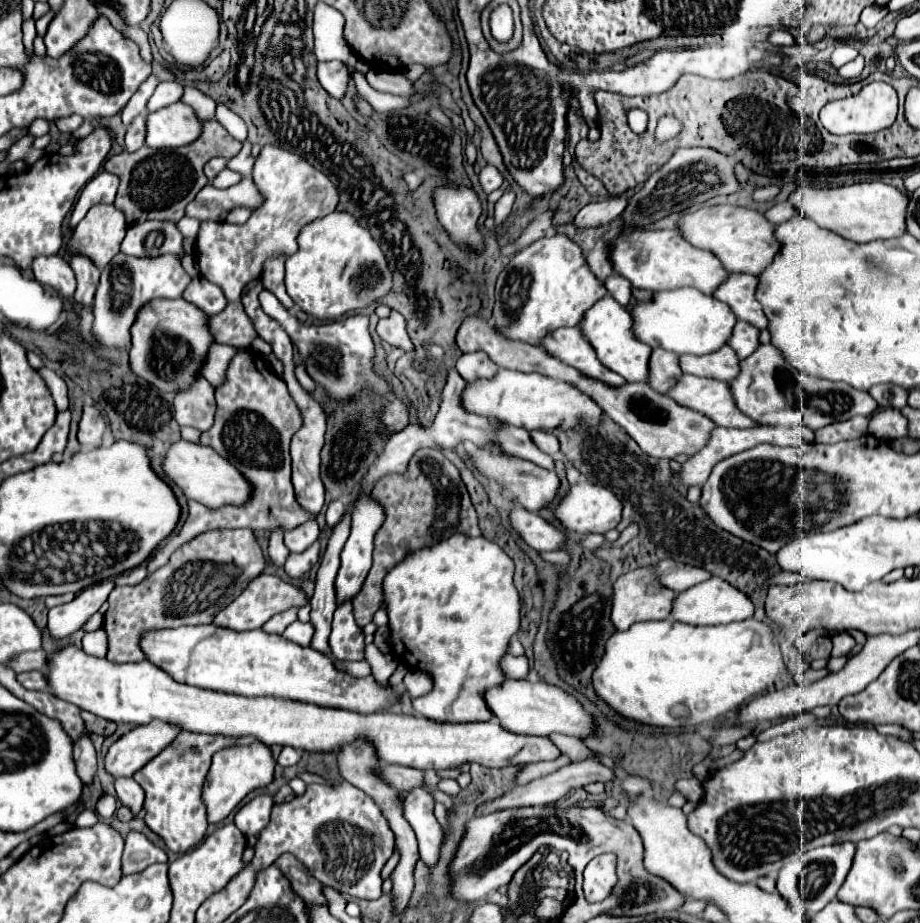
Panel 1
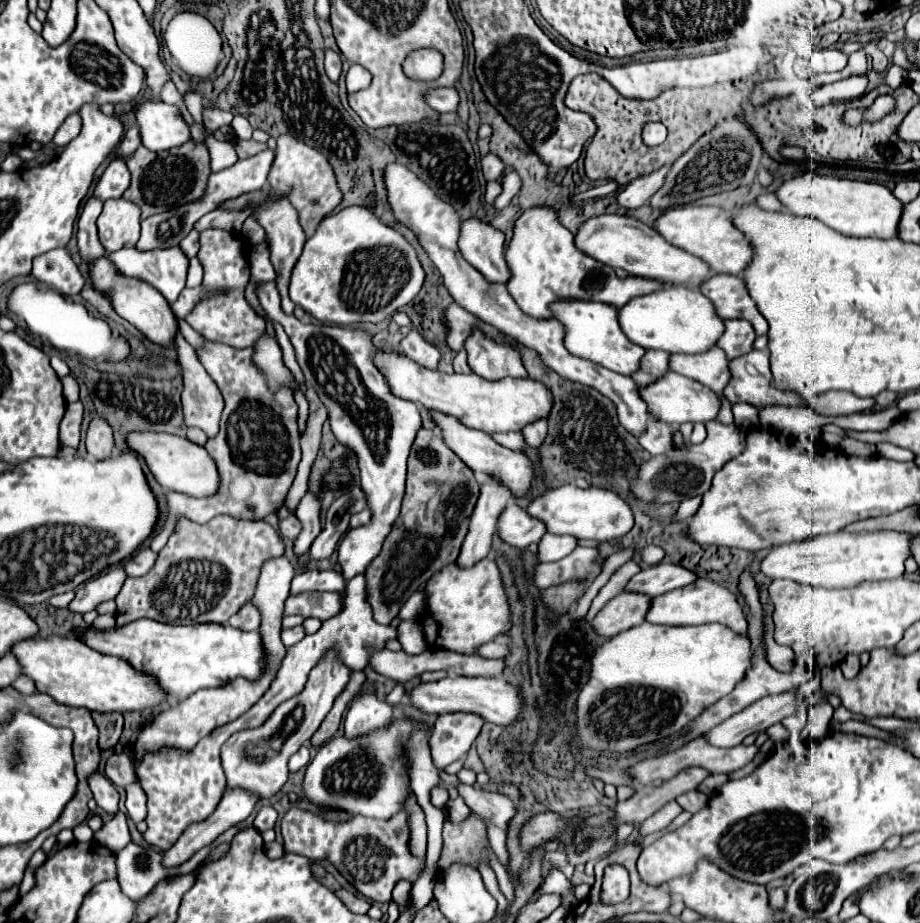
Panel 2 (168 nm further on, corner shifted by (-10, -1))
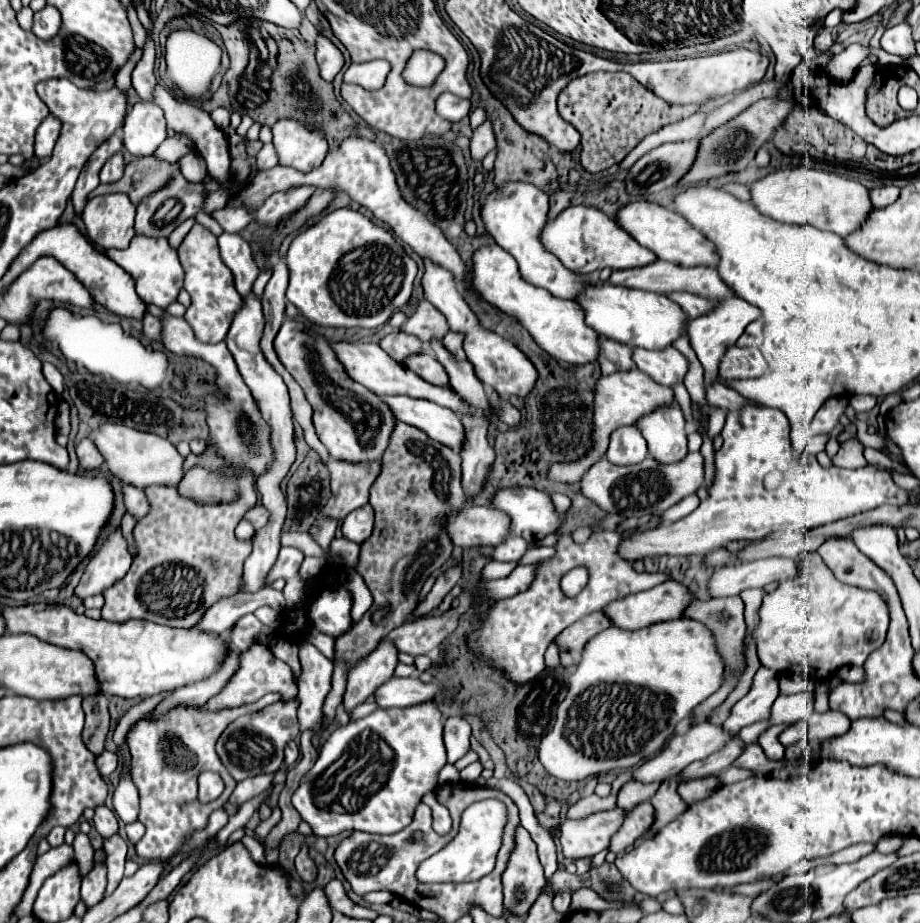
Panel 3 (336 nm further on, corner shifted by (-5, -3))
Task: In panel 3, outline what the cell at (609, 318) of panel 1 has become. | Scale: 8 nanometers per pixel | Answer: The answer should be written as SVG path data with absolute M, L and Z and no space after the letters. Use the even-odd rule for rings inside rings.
M486 244L480 246L472 254L472 268L474 278L472 286L484 296L484 300L492 302L494 306L502 308L504 312L510 312L518 316L518 320L524 324L524 328L532 334L536 344L546 350L548 354L566 360L570 364L594 364L598 362L598 356L602 352L600 348L600 336L594 328L586 324L586 312L584 308L574 300L562 300L546 292L544 288L536 288L522 280L516 260L502 250L498 244Z

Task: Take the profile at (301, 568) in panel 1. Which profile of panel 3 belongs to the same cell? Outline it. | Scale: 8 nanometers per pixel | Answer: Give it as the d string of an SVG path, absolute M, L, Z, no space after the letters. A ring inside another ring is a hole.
M330 460L332 498L320 510L320 518L344 520L352 510L370 502L368 490L380 474L380 466L350 466L348 462Z

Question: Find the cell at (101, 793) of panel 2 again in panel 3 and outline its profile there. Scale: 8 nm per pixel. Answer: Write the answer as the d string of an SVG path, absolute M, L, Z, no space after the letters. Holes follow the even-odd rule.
M100 804L96 808L96 814L92 818L94 822L94 828L100 832L102 838L108 838L112 834L118 832L118 820L116 820L116 814L106 806L106 804Z

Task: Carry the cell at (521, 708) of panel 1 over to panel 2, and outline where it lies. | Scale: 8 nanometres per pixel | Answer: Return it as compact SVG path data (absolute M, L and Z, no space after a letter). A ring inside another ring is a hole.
M443 678L437 682L419 682L409 692L409 704L425 714L445 714L445 712L469 712L479 714L483 720L507 726L523 714L523 700L519 692L503 678Z

